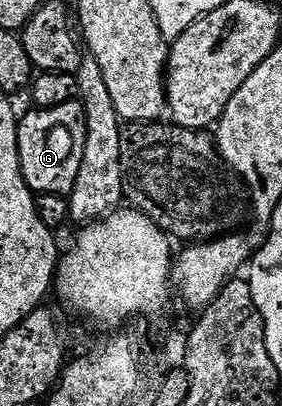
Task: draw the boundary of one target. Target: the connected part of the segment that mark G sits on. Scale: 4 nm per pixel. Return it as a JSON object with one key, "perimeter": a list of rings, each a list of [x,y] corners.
{"perimeter":[[[76,99],[69,103],[61,103],[61,107],[53,107],[52,109],[32,108],[32,113],[27,113],[18,118],[19,123],[19,162],[21,163],[21,171],[23,178],[32,193],[38,195],[41,193],[57,193],[60,195],[70,194],[73,183],[77,183],[77,171],[81,171],[81,163],[85,155],[85,135],[87,134],[87,116],[85,115],[85,107],[82,101]]]}

